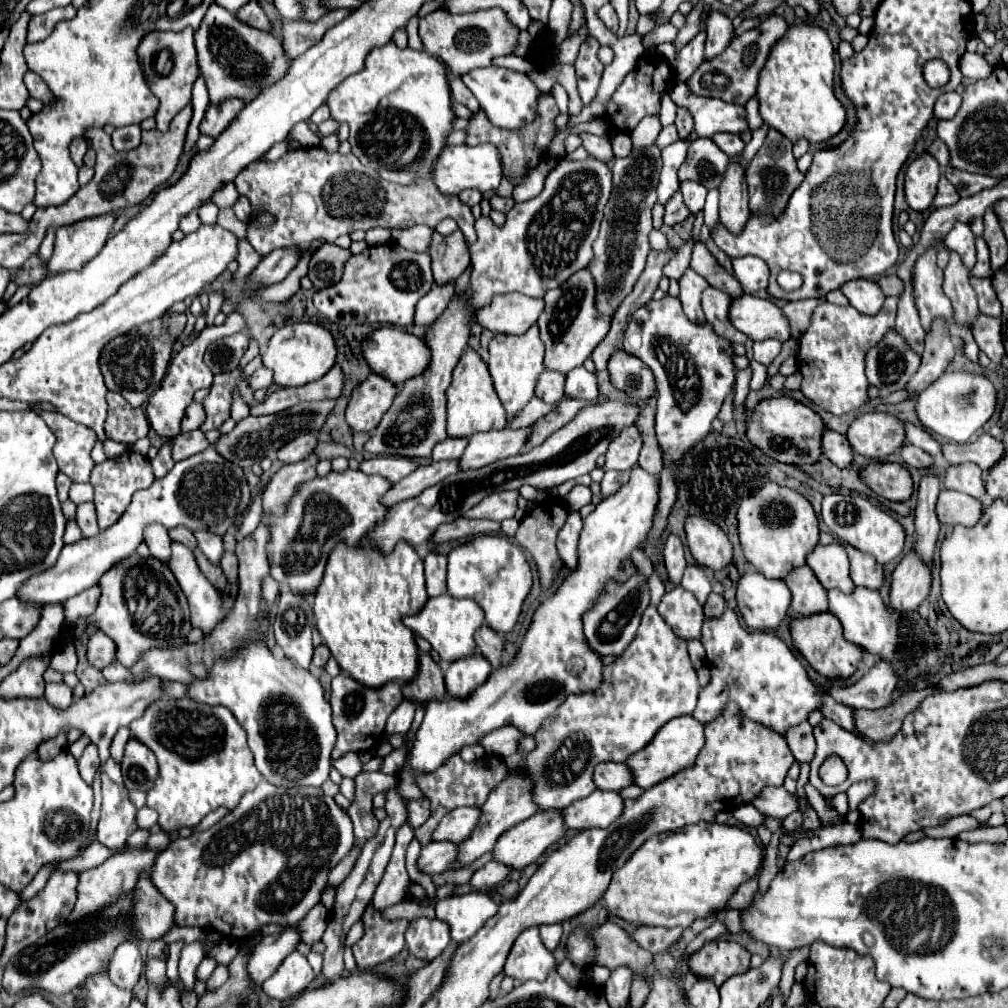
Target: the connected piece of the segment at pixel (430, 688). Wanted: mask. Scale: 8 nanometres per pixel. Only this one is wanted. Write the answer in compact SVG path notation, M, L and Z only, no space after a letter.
M420 654L418 672L410 682L402 684L402 694L414 702L428 702L436 698L444 698L444 674L440 666L430 658L430 654Z

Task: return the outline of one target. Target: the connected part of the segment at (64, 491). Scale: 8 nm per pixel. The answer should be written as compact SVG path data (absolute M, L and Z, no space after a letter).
M60 472L56 484L58 484L58 498L60 498L60 502L66 502L66 500L68 500L68 490L70 490L70 486L72 486L72 480L70 480L66 474Z

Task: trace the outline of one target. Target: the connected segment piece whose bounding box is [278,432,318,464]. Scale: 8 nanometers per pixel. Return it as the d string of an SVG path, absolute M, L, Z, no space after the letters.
M312 432L300 434L300 438L294 438L292 442L288 442L288 446L284 446L284 450L278 450L278 460L288 462L288 464L300 462L312 454L316 444L318 444L318 438Z

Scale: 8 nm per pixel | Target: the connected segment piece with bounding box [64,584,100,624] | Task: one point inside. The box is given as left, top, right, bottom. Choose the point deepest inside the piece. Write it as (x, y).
(84, 604)

